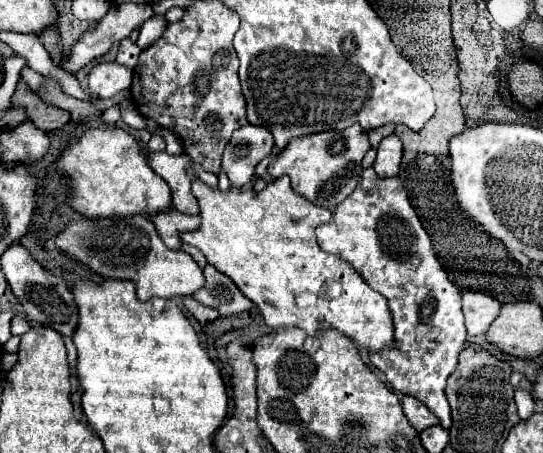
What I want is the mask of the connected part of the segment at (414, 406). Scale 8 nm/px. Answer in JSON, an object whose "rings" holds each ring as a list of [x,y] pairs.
{"rings":[[[413,396],[403,398],[403,410],[405,410],[409,424],[417,432],[421,432],[433,424],[439,424],[439,418],[433,416],[433,412],[429,412],[429,408],[425,408],[425,404],[421,404],[419,400],[413,400]]]}

